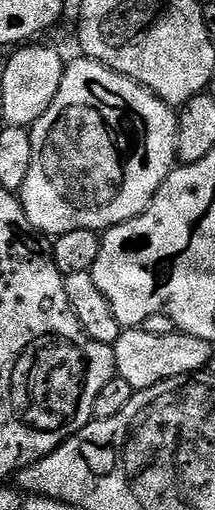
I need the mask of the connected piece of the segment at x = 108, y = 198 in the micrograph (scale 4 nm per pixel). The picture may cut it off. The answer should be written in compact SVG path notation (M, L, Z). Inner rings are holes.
M81 59L65 66L62 71L62 82L56 99L52 99L52 107L44 111L44 115L30 129L32 139L32 167L28 167L28 179L24 179L24 187L20 190L20 200L24 211L28 215L28 223L36 227L43 235L53 239L64 235L68 231L92 229L105 231L114 225L124 223L128 219L136 219L152 203L156 191L164 183L164 179L175 168L178 155L178 115L171 106L165 105L155 93L146 89L140 83L112 71L99 61Z

